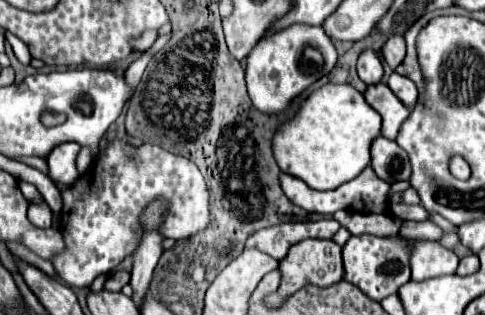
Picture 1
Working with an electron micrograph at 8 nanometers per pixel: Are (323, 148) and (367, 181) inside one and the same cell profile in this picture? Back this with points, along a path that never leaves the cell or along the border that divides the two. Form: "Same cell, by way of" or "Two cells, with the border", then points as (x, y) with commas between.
Two cells, with the border (331, 189), (336, 189), (339, 185), (358, 177), (359, 173), (363, 172), (363, 169), (370, 166)

